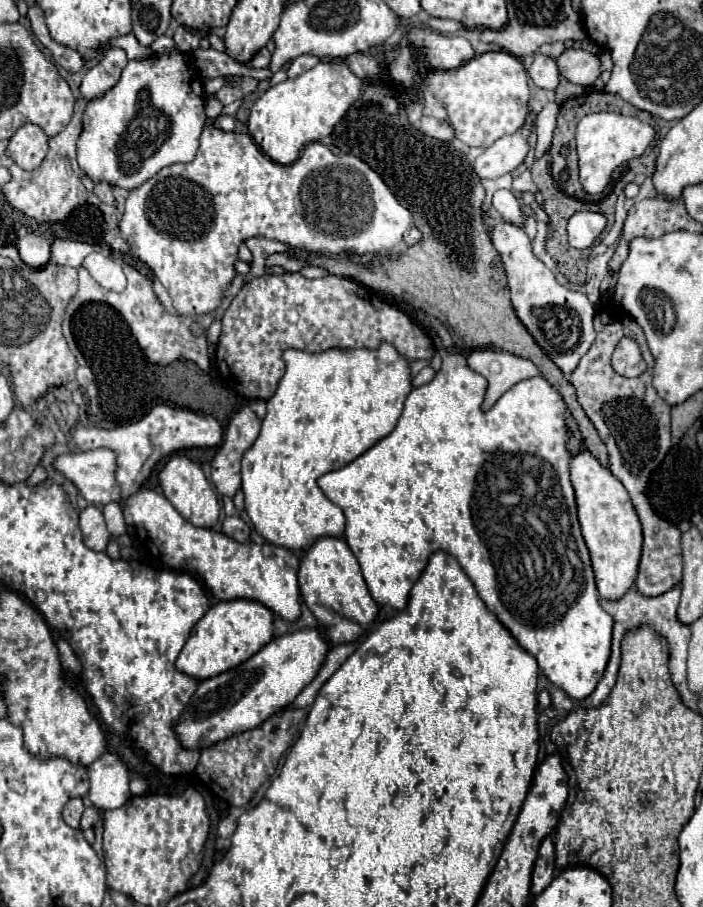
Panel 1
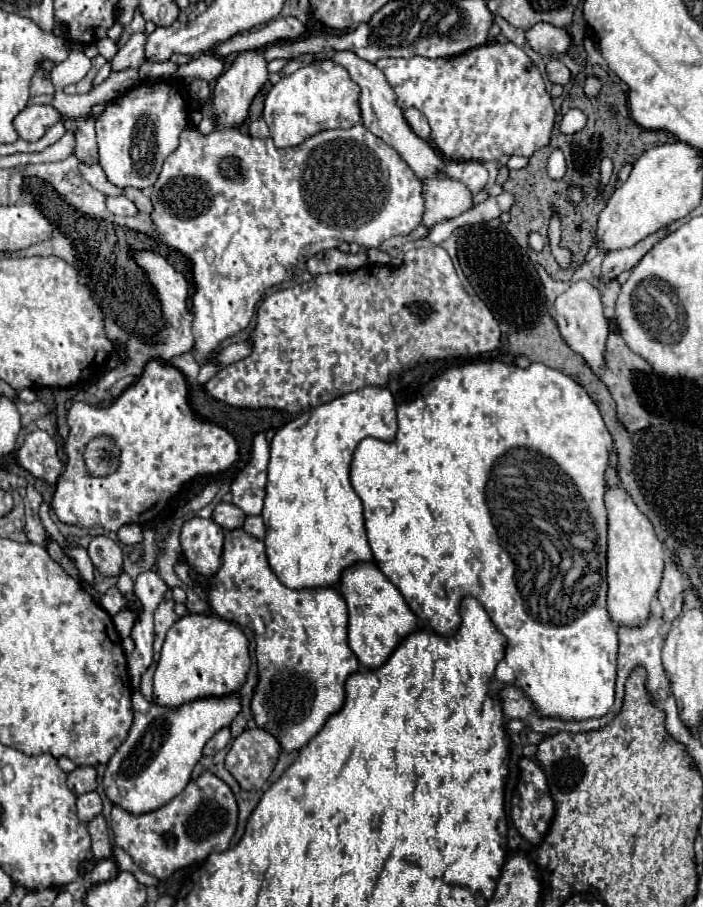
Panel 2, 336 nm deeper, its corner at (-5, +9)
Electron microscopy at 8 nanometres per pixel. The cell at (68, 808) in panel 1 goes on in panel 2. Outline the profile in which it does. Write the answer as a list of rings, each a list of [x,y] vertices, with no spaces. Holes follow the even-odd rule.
[[[81,765],[81,767],[77,767],[75,771],[71,771],[71,773],[67,775],[67,787],[69,787],[75,795],[87,793],[87,791],[95,791],[95,787],[97,787],[95,767]]]

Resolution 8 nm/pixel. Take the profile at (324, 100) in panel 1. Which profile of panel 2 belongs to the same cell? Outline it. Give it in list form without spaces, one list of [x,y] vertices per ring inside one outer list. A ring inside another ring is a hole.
[[[331,59],[315,61],[307,67],[301,67],[293,75],[283,77],[271,87],[265,99],[263,119],[269,125],[277,147],[297,147],[305,139],[325,129],[349,129],[361,123],[359,85]]]

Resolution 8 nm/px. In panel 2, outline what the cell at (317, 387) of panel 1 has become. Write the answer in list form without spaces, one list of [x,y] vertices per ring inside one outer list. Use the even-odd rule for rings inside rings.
[[[363,387],[355,393],[341,395],[331,403],[301,413],[297,419],[281,427],[271,441],[269,481],[263,505],[263,521],[267,529],[267,559],[277,579],[289,589],[323,589],[337,585],[343,571],[357,563],[371,563],[373,553],[363,527],[363,503],[349,481],[349,465],[355,447],[365,437],[393,441],[397,435],[395,401],[389,389]]]

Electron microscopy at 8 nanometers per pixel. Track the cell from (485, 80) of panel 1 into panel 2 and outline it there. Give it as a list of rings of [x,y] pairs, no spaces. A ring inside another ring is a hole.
[[[489,43],[469,49],[455,57],[409,57],[409,59],[379,59],[375,63],[387,77],[397,95],[401,109],[419,109],[431,125],[431,145],[453,161],[495,161],[503,155],[531,157],[537,149],[549,145],[555,109],[545,89],[541,71],[525,55],[525,51],[513,43]]]

